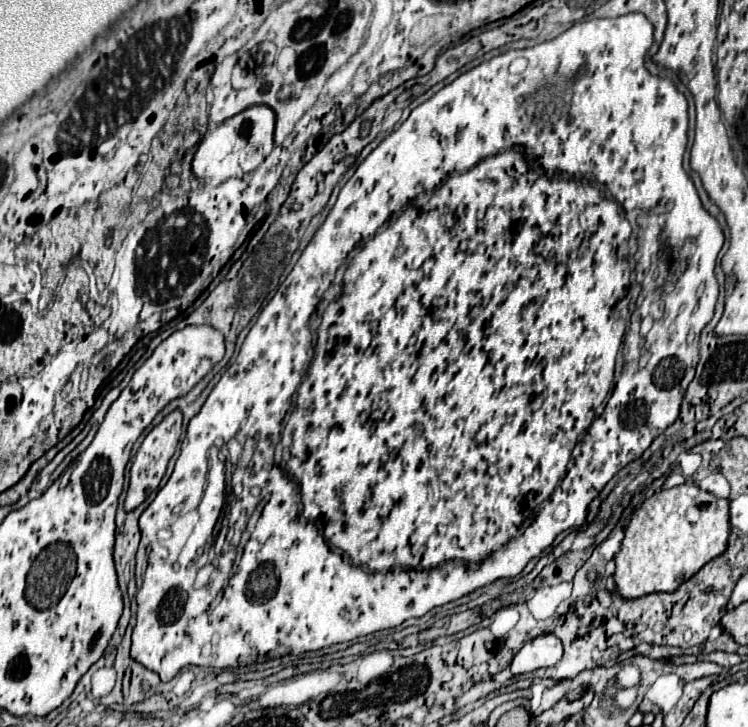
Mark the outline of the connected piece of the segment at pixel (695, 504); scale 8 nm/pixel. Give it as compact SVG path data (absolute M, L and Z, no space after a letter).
M697 484L659 490L631 514L625 528L625 538L615 554L613 580L617 594L639 598L651 592L677 590L709 560L725 552L729 528L729 500L717 498Z

